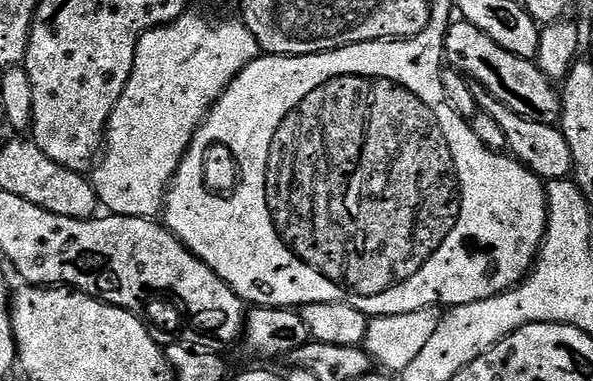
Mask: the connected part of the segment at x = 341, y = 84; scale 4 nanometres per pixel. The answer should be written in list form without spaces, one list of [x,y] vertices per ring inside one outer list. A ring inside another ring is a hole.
[[[436,17],[416,38],[384,40],[381,42],[358,42],[352,46],[343,46],[340,50],[325,50],[321,54],[260,56],[254,58],[227,85],[227,90],[220,96],[219,101],[212,106],[203,125],[196,132],[195,139],[192,140],[191,146],[187,150],[187,155],[181,160],[179,170],[176,172],[174,180],[171,181],[165,199],[165,215],[167,214],[165,225],[167,229],[180,238],[202,262],[209,264],[209,268],[213,268],[213,272],[217,272],[217,276],[221,276],[221,280],[225,280],[229,284],[229,288],[233,288],[233,292],[238,298],[243,299],[244,303],[250,304],[252,307],[302,308],[318,302],[336,302],[337,304],[349,304],[368,316],[397,316],[405,312],[417,312],[421,308],[429,308],[430,306],[450,308],[452,306],[460,306],[461,304],[473,304],[481,300],[489,300],[493,296],[505,293],[512,286],[519,285],[531,273],[535,260],[539,256],[539,249],[543,247],[543,238],[547,234],[547,192],[541,179],[533,171],[528,170],[518,158],[507,152],[493,151],[483,144],[481,140],[477,140],[470,121],[462,118],[449,104],[449,100],[445,96],[445,88],[441,84],[441,72],[445,69],[443,40],[447,36],[448,25],[448,19]],[[214,146],[224,146],[231,153],[231,158],[235,161],[236,168],[239,169],[239,175],[235,178],[235,187],[232,188],[231,195],[228,198],[203,198],[203,185],[207,182],[207,169],[211,166],[211,149]]]

